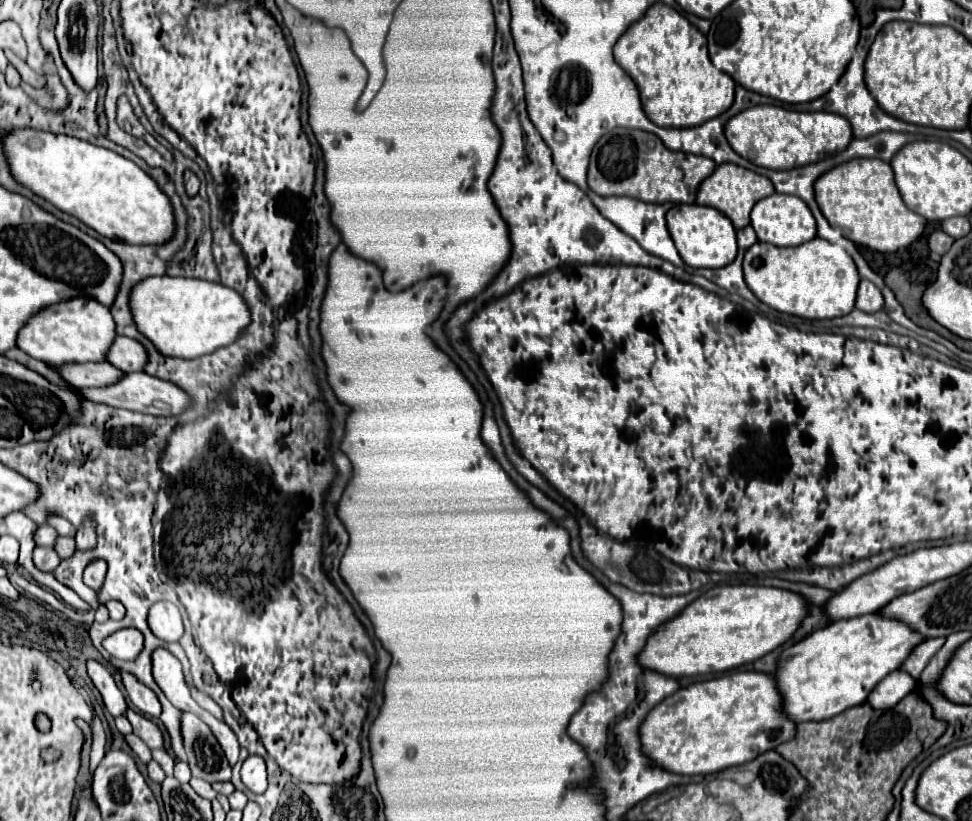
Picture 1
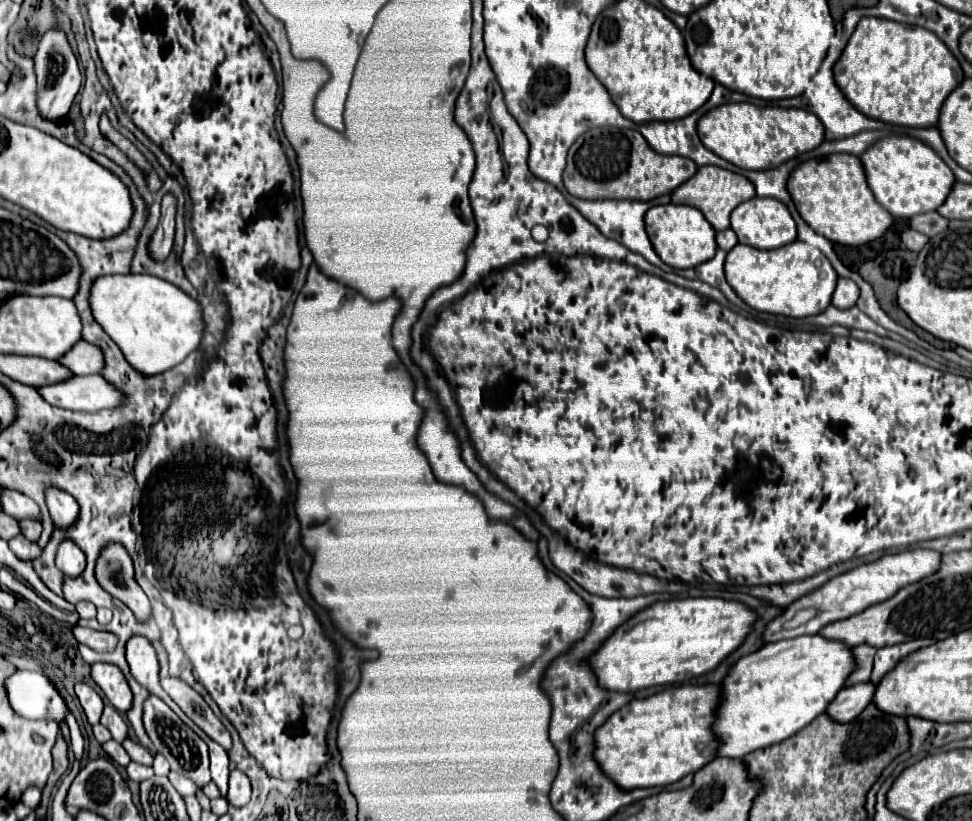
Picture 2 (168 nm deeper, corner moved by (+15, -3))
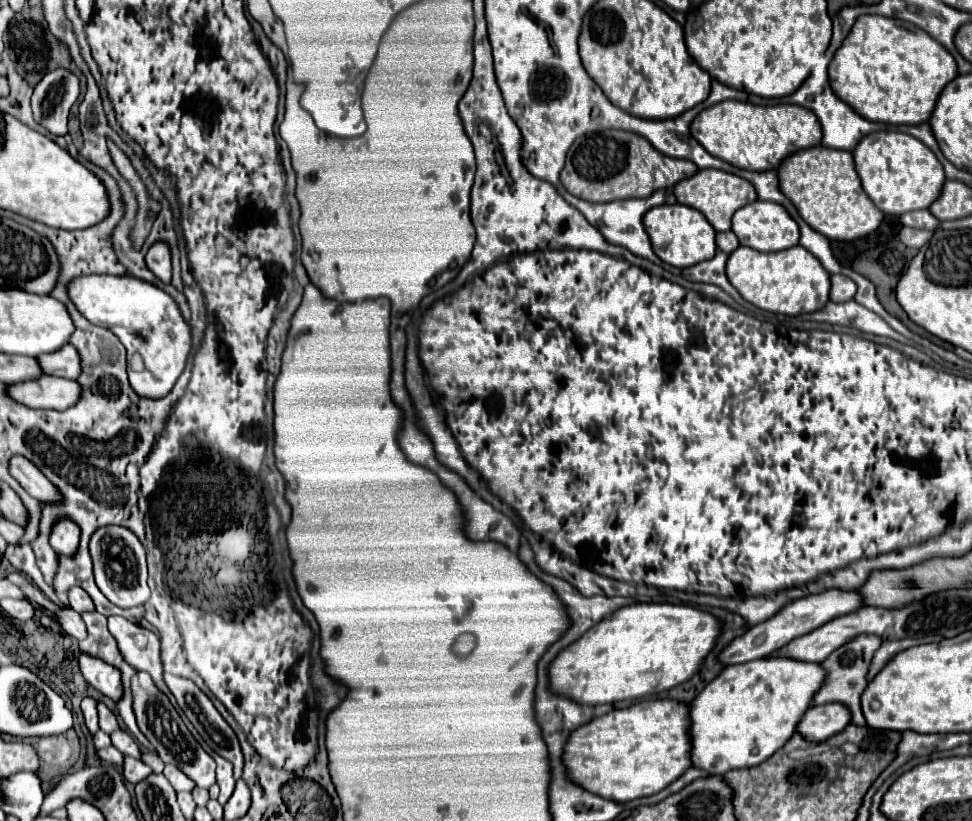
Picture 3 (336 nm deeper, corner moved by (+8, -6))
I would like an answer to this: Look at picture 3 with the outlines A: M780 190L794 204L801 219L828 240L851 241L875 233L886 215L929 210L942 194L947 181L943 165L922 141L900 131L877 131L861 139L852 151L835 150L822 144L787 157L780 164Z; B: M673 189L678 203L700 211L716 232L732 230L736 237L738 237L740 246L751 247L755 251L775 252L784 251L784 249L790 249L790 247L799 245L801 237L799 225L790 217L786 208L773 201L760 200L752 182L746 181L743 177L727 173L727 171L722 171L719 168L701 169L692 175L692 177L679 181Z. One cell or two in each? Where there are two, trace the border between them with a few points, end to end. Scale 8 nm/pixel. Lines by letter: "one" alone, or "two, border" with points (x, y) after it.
A: two, border (851, 151), (855, 171), (861, 180), (861, 187), (867, 196), (885, 213)
B: two, border (758, 199), (744, 204), (731, 217), (731, 229)

